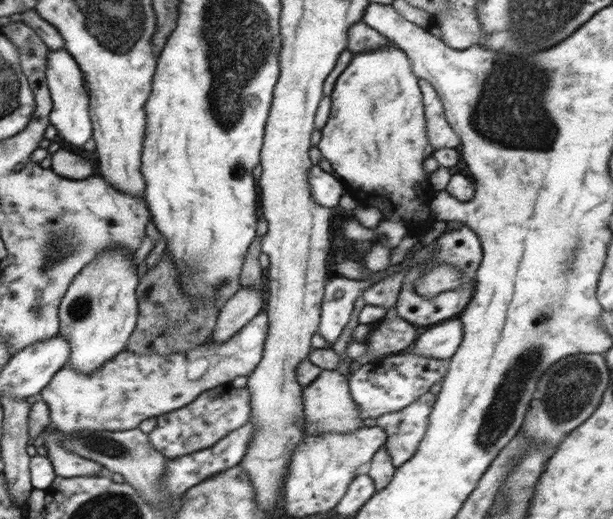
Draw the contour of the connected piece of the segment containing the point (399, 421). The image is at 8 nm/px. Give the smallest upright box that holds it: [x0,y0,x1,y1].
[375,392,436,469]

